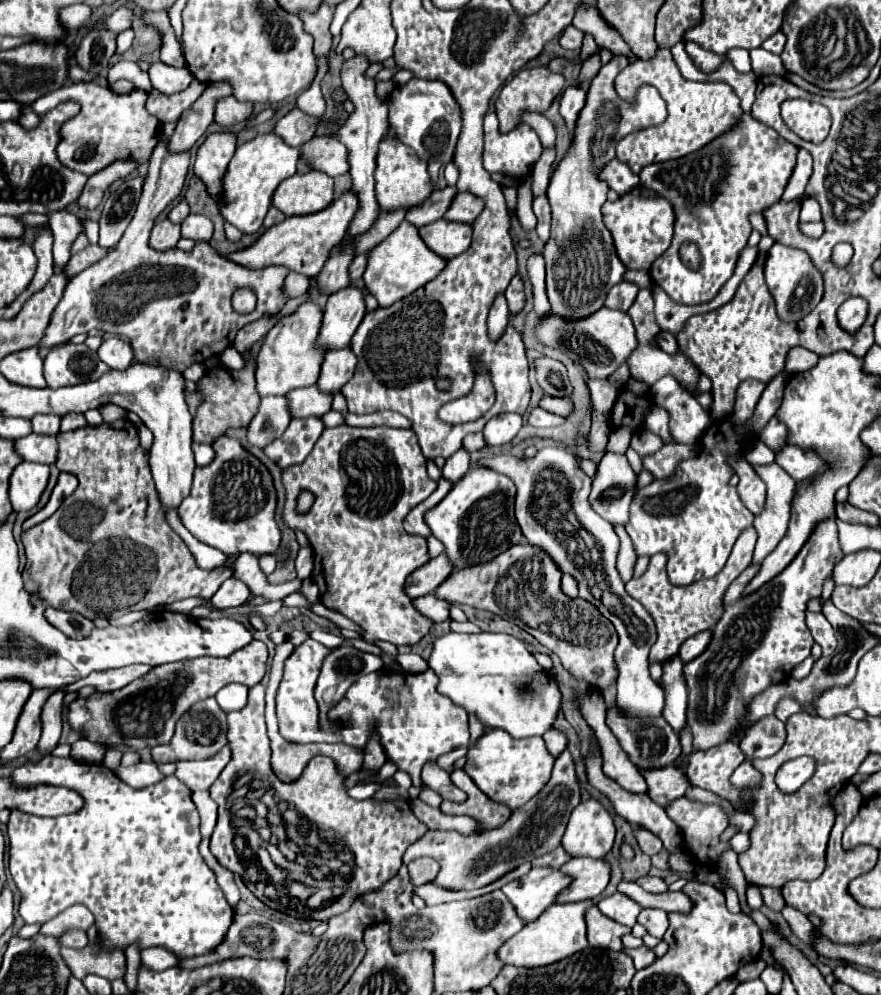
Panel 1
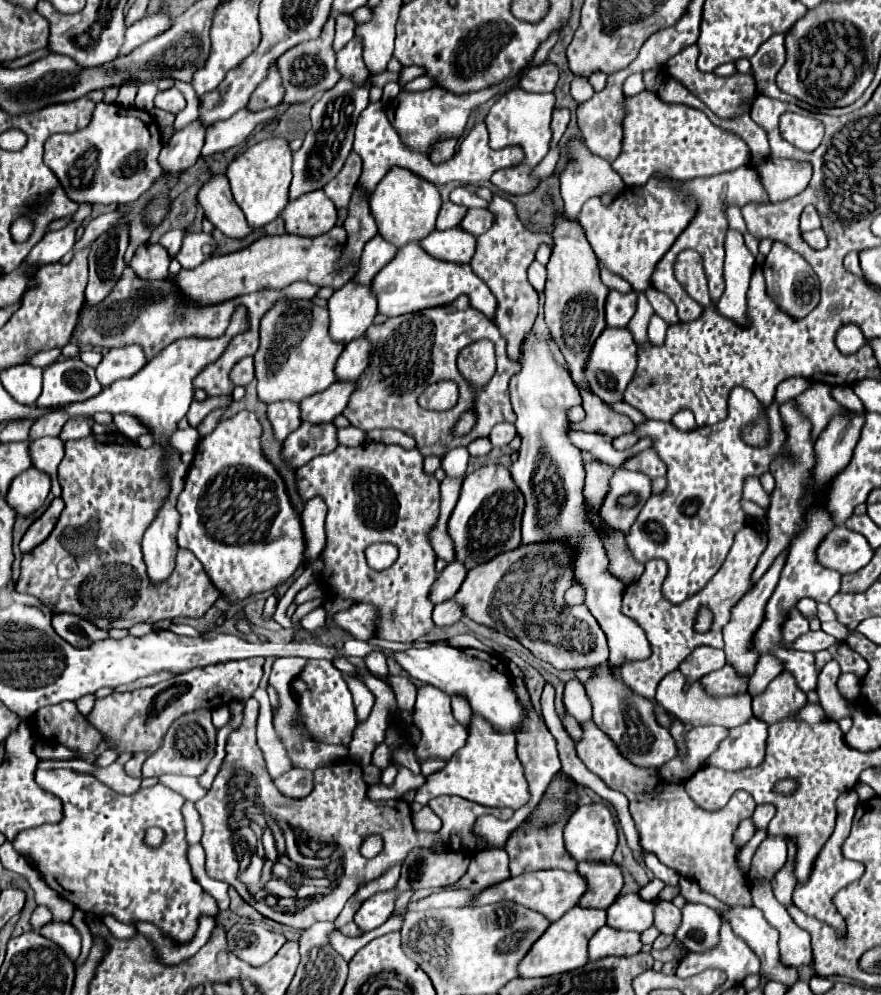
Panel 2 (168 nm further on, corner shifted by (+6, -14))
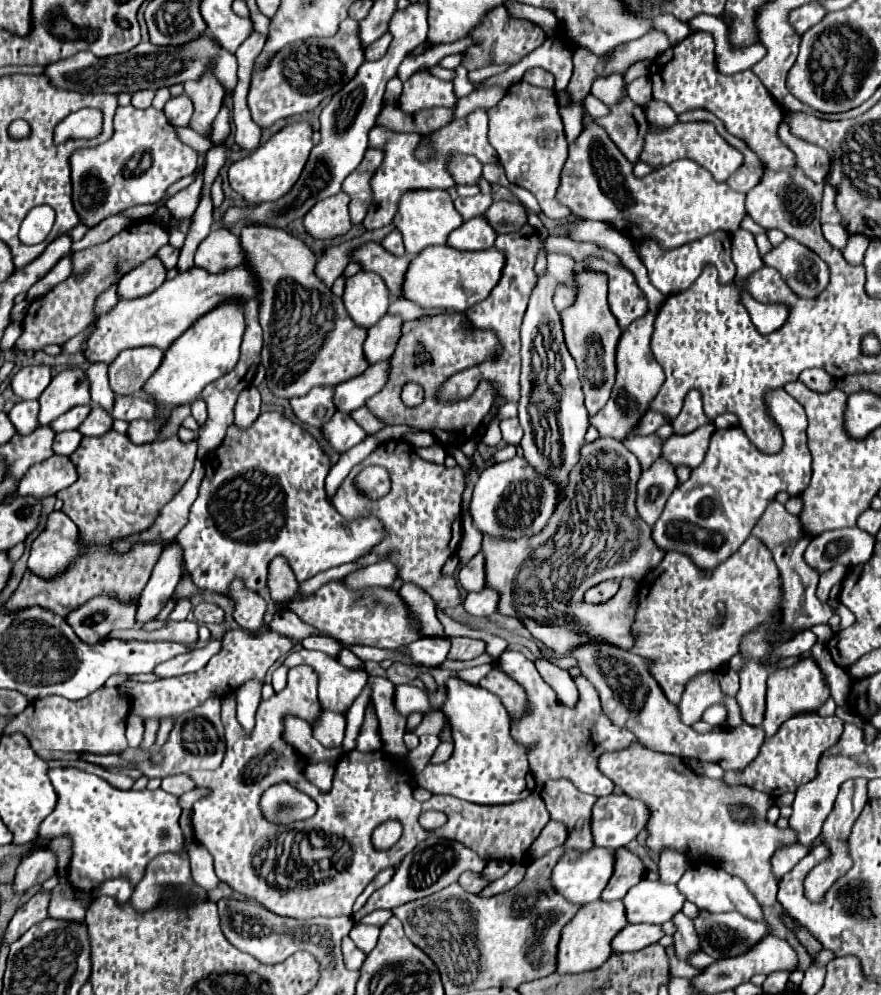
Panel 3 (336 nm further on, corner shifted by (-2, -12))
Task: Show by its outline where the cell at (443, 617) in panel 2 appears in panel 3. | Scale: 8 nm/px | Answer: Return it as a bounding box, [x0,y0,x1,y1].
[464,588,500,616]

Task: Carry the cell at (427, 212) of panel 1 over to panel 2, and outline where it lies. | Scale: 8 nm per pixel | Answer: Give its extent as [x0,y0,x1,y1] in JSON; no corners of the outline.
[436,202,466,230]

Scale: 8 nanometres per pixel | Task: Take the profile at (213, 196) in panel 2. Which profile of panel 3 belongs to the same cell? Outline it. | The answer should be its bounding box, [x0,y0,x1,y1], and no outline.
[242,226,368,398]

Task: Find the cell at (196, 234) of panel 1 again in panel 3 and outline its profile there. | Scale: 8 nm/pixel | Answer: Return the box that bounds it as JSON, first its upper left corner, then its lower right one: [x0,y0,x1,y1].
[196,230,242,274]

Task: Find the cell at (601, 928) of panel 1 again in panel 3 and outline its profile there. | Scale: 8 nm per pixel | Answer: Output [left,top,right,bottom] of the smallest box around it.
[612,924,664,952]

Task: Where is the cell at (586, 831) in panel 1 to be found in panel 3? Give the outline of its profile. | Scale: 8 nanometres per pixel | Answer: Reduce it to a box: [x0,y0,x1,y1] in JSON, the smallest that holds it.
[592,794,650,850]

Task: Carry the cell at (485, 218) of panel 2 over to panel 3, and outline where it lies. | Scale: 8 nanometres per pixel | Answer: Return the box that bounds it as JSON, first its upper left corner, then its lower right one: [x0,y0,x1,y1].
[484,202,528,234]

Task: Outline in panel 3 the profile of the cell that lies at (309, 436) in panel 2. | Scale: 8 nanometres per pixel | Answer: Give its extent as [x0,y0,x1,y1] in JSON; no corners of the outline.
[322,412,368,452]

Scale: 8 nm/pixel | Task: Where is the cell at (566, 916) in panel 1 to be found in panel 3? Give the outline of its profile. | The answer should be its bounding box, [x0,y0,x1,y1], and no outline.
[558,900,628,972]

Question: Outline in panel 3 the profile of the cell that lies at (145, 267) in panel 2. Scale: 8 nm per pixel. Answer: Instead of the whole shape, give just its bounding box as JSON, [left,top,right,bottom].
[116,256,166,300]

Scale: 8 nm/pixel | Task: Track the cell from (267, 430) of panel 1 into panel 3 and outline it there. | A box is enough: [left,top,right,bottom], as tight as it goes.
[290,386,336,426]

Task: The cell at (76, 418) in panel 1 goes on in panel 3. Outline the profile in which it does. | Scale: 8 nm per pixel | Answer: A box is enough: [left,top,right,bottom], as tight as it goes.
[80,406,114,436]

